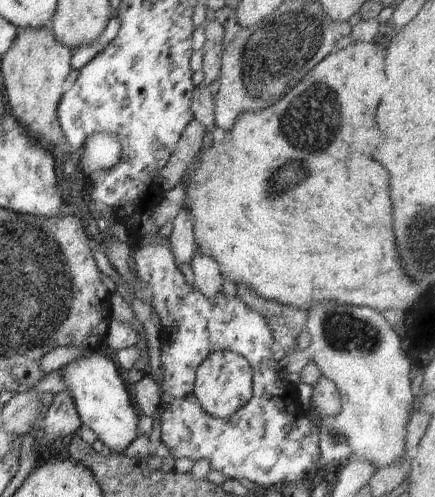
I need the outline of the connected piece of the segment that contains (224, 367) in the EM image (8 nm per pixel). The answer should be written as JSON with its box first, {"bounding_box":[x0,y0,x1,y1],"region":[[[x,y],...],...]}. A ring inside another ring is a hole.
{"bounding_box":[194,351,253,419],"region":[[[216,351],[204,359],[195,374],[194,394],[202,408],[212,416],[225,419],[240,410],[253,395],[250,363],[234,351]]]}

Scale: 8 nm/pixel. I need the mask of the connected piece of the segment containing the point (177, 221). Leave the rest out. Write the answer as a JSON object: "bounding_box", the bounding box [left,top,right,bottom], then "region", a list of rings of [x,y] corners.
{"bounding_box":[167,208,198,266],"region":[[[184,208],[179,210],[178,215],[172,221],[172,232],[167,241],[171,246],[176,266],[191,264],[198,250],[195,245],[193,222]]]}

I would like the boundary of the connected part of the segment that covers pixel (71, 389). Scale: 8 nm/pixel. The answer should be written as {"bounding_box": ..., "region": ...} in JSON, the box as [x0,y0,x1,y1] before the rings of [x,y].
{"bounding_box":[59,350,140,455],"region":[[[90,350],[76,361],[60,366],[59,371],[63,374],[64,382],[67,384],[66,391],[74,399],[74,404],[81,418],[82,427],[92,429],[99,440],[99,445],[108,448],[108,452],[112,453],[112,455],[124,454],[126,447],[130,446],[139,435],[136,427],[138,426],[140,415],[136,413],[136,409],[132,405],[130,393],[126,389],[126,384],[124,384],[120,372],[118,372],[117,362],[106,355],[102,355],[98,350]]]}

